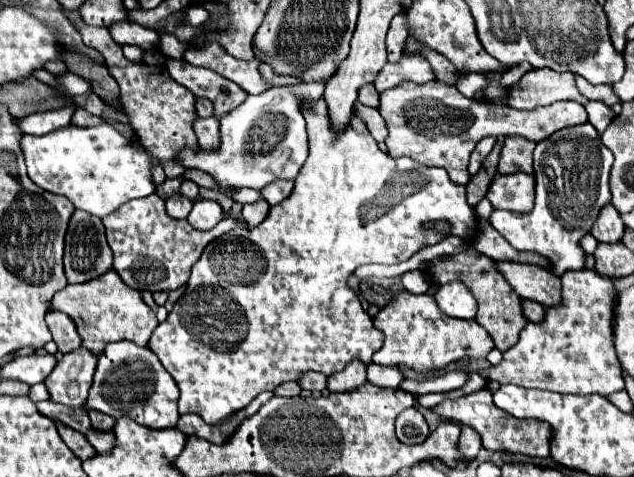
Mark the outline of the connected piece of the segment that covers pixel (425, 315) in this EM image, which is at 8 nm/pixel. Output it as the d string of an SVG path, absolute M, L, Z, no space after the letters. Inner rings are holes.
M409 291L397 293L373 319L375 327L385 333L385 343L373 355L373 363L379 365L407 365L415 371L443 369L447 363L461 357L485 357L493 349L491 335L477 323L455 319L439 311L433 295L413 295ZM437 337L437 339L433 339ZM445 343L445 345L443 345Z

